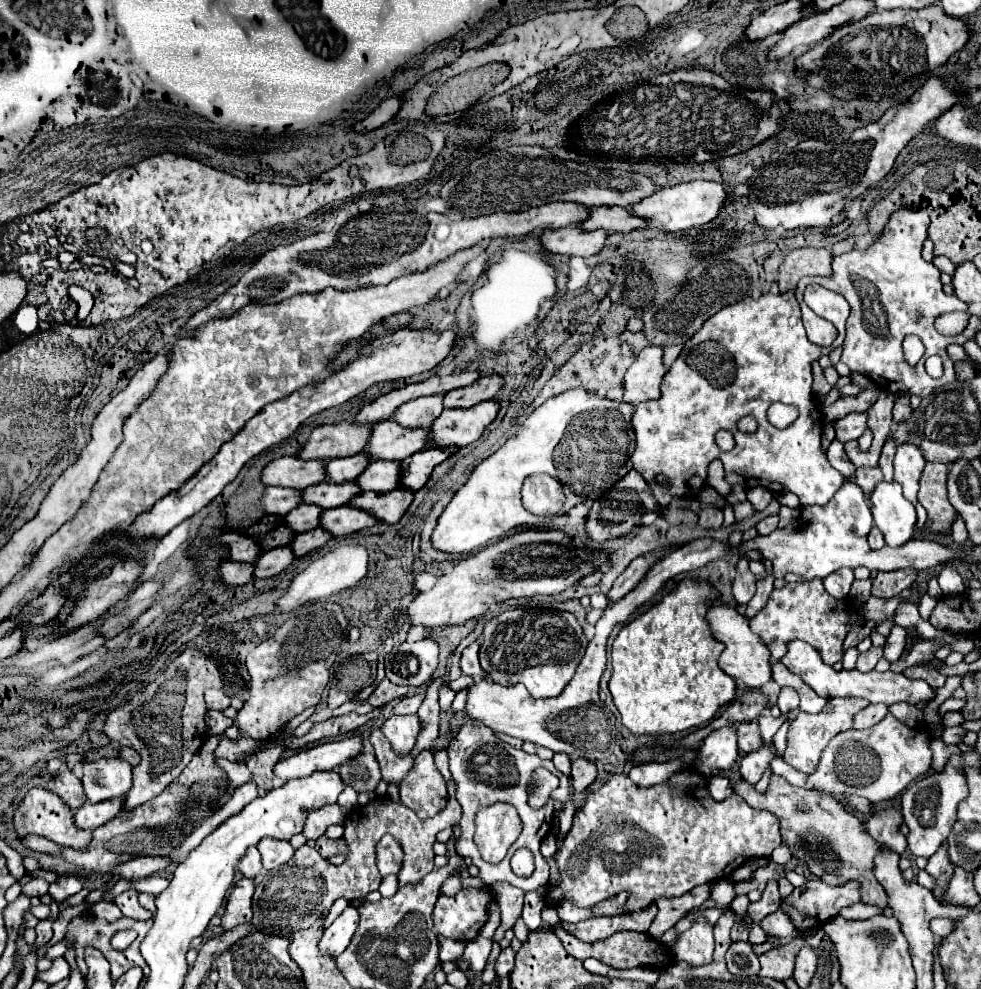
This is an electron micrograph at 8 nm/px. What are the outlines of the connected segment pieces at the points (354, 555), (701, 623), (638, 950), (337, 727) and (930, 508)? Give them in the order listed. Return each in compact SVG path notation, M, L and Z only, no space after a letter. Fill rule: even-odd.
M345 544L345 546L339 546L339 548L323 554L321 558L311 562L301 574L295 576L295 580L287 588L285 596L277 602L277 612L291 612L293 608L303 606L311 600L321 600L335 592L355 586L367 574L367 562L369 562L369 554L367 554L367 548L361 544Z
M685 578L681 582L675 584L675 588L665 594L655 606L651 606L647 612L639 614L635 620L627 622L621 632L617 634L617 638L613 640L613 648L611 648L611 662L613 662L613 674L611 674L611 680L609 680L609 690L613 694L613 702L621 714L621 720L623 724L629 728L629 732L633 734L673 734L673 732L681 732L681 730L687 730L687 728L693 728L693 726L701 726L705 724L707 720L711 720L715 716L715 712L723 706L727 706L731 700L735 700L735 680L731 680L731 676L727 676L719 666L717 666L717 660L723 652L723 644L719 640L715 640L711 628L709 628L709 622L707 622L707 610L711 606L709 598L715 598L717 600L719 592L711 586L711 582L707 580L693 580L693 578Z
M557 930L555 932L563 944L563 948L567 950L567 954L571 954L577 960L587 960L587 958L597 958L613 968L633 968L633 966L653 966L663 970L665 966L669 966L673 962L673 954L671 950L667 950L665 946L661 946L653 936L649 934L639 934L639 932L615 932L615 936L609 936L607 940L597 940L597 942L581 942L575 936L567 934L565 930Z
M373 708L373 712L361 716L357 712L349 712L349 714L343 714L343 716L335 716L335 718L329 718L329 720L323 720L323 722L317 722L313 724L313 728L301 736L301 738L291 738L287 736L283 740L283 744L287 744L289 748L301 748L301 746L307 746L307 744L313 744L313 742L319 742L323 738L329 738L329 736L339 736L339 734L347 734L351 730L357 730L359 726L363 726L365 722L377 718L381 714L383 708Z
M927 462L923 476L921 476L919 504L929 514L927 528L933 534L947 534L951 530L951 522L957 514L955 508L947 500L945 480L947 480L947 464Z

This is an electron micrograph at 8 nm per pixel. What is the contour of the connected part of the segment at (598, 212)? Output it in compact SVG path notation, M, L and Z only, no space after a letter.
M619 206L591 208L591 216L587 216L583 224L579 224L579 228L587 228L587 230L603 228L607 232L629 232L629 230L645 228L645 226L647 226L645 218L637 218Z

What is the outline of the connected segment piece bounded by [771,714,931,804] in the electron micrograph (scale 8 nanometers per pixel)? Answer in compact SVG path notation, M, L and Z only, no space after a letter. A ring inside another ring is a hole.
M887 714L879 724L867 730L843 730L839 732L829 746L825 748L819 768L815 774L804 774L796 771L782 758L771 762L773 774L787 778L795 786L823 790L833 796L857 794L869 802L883 802L901 794L915 778L925 774L931 764L929 750L929 730L925 726L909 728L891 714Z

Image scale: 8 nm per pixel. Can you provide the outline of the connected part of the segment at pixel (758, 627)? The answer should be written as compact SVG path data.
M801 580L785 584L783 590L773 590L765 608L749 620L751 630L765 642L771 652L771 664L779 662L785 654L785 644L791 640L805 640L823 656L827 664L835 664L843 658L843 640L851 632L851 610L837 606L837 600L823 588L823 580Z

